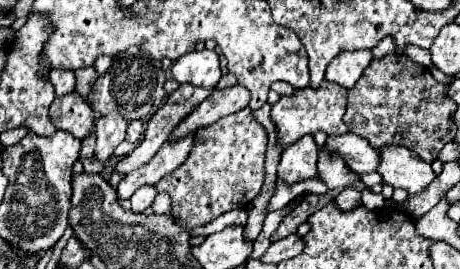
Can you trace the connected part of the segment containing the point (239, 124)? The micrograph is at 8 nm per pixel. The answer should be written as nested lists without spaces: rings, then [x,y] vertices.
[[[243,108],[199,130],[189,158],[169,176],[161,178],[155,188],[169,192],[173,214],[181,228],[205,226],[223,212],[247,208],[261,194],[265,182],[265,146],[267,132],[253,118],[251,110]]]

